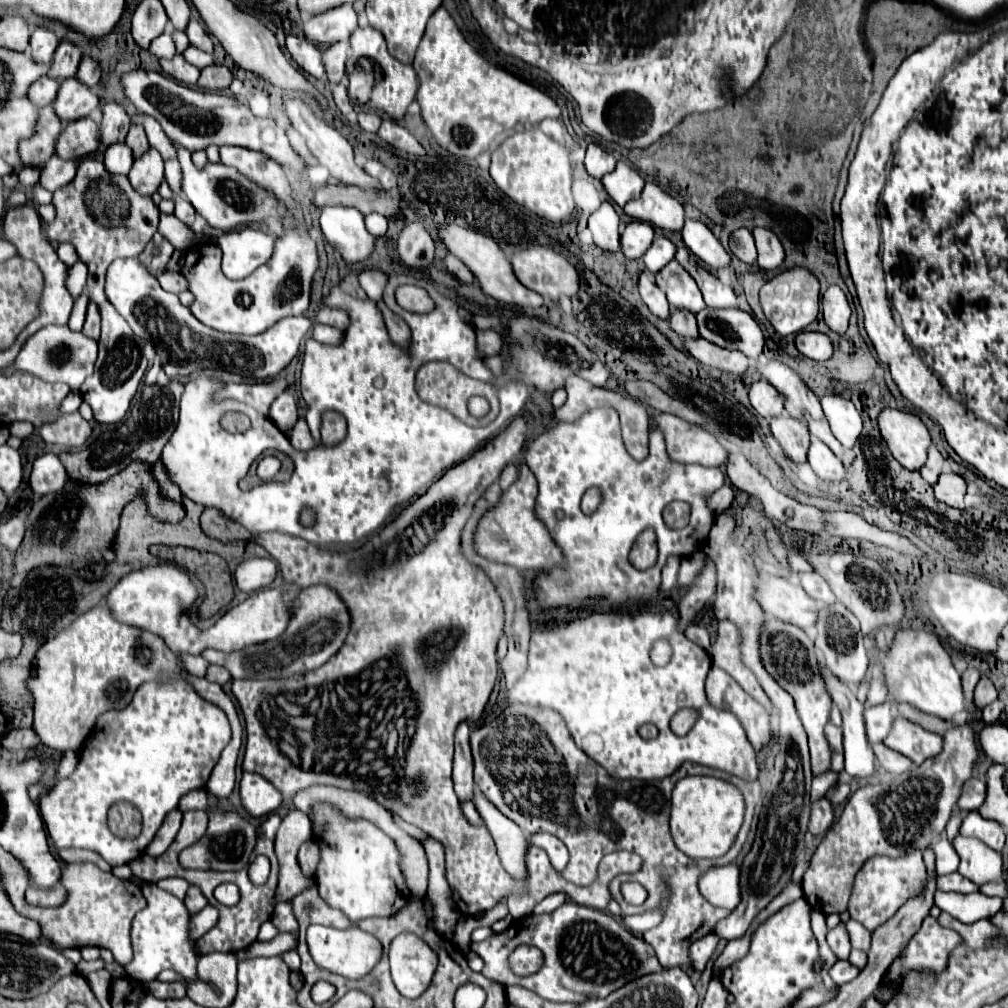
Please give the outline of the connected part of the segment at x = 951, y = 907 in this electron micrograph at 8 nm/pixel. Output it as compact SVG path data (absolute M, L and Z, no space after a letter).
M938 890L934 900L942 912L950 912L950 916L958 918L960 922L976 922L980 918L992 918L998 910L1002 910L1000 898L990 898L980 892L958 894Z

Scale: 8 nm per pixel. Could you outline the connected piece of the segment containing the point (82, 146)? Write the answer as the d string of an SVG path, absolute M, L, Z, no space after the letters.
M80 118L76 122L68 122L66 128L62 130L56 144L56 154L64 160L72 160L96 152L98 146L100 146L98 124L92 118Z

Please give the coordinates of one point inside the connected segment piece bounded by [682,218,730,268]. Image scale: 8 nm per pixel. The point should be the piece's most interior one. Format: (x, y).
(696, 235)

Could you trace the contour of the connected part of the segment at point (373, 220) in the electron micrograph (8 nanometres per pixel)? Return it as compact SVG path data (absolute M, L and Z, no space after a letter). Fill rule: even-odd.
M368 214L366 216L366 228L372 236L384 236L388 228L388 220L380 214Z

